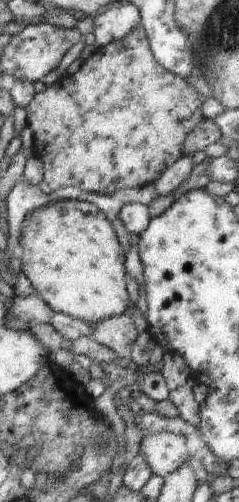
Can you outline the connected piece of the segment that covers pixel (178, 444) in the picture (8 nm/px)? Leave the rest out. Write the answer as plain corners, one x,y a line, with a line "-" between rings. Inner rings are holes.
162,431
141,440
140,453
146,457
153,474
168,476
184,463
193,461
186,447
185,436

